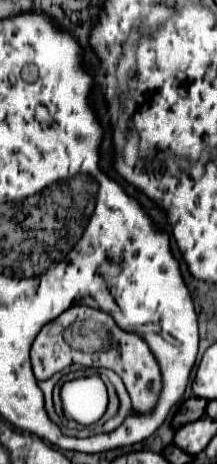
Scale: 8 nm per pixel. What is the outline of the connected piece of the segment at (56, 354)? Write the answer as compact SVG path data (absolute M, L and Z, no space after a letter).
M75 305L67 309L63 315L59 315L55 321L47 323L35 337L31 347L31 365L39 381L49 379L57 371L73 363L93 369L105 367L115 371L123 379L133 399L135 413L147 413L153 409L161 389L161 373L159 367L155 365L155 357L151 357L147 343L139 335L119 329L105 311L85 305Z

